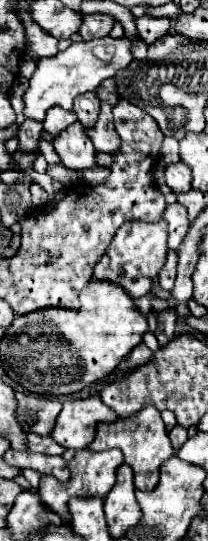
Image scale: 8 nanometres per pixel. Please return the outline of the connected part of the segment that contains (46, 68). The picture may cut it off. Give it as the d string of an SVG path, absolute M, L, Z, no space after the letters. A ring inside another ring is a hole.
M110 36L90 42L72 42L64 52L58 52L54 58L40 58L36 70L28 80L28 88L22 94L24 100L24 118L44 122L46 110L60 106L64 110L72 108L72 100L78 94L92 92L100 86L102 80L112 78L118 70L124 70L132 62L130 54L132 42L128 38L114 40Z

